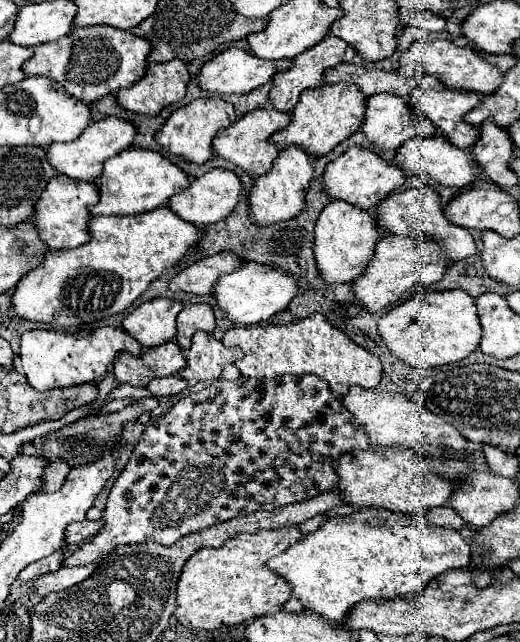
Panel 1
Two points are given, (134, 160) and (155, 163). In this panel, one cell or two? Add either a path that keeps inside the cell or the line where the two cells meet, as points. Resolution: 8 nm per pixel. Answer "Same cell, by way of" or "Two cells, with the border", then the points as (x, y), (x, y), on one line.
Same cell, by way of (145, 162)

